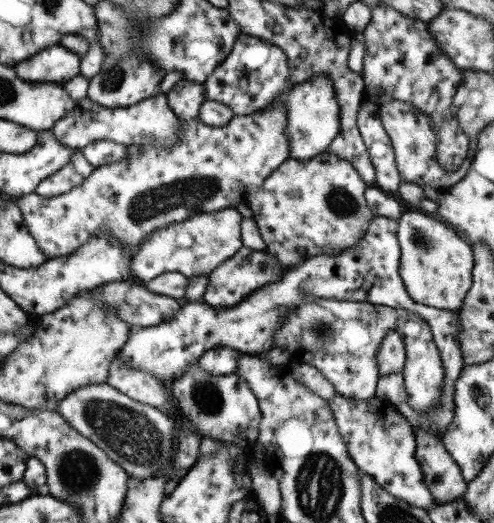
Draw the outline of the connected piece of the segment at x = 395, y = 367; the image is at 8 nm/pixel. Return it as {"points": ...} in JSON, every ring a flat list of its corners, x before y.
{"points":[[396,329,387,332,383,344,377,352,377,366,380,376,389,373,402,373,406,360,406,349,403,338]]}

